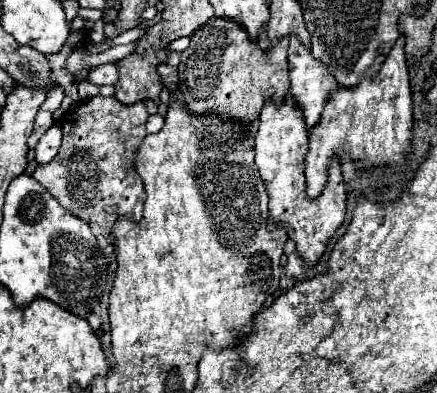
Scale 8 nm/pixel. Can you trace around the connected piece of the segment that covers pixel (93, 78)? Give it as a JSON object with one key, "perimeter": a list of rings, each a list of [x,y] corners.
{"perimeter":[[[103,64],[103,66],[95,66],[87,72],[87,80],[97,84],[97,86],[103,86],[103,84],[115,84],[115,78],[117,78],[117,68],[115,64]]]}

